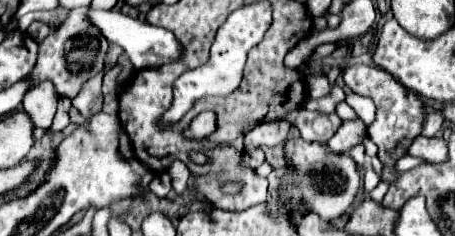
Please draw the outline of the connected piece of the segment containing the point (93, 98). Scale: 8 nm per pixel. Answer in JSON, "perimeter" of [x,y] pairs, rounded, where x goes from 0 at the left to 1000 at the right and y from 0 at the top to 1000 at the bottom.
{"perimeter":[[[222,301],[213,326],[191,343],[187,369],[178,377],[178,394],[156,428],[160,453],[191,504],[226,462],[226,394],[222,394],[226,318],[231,318],[231,301]]]}

